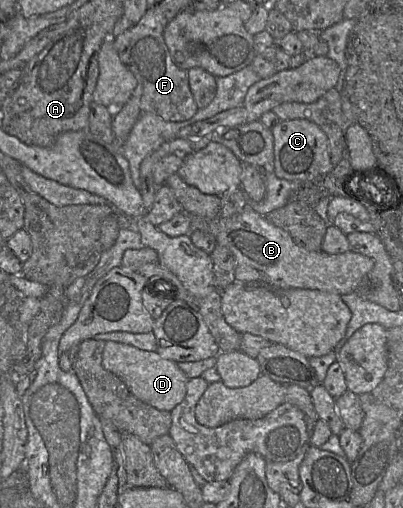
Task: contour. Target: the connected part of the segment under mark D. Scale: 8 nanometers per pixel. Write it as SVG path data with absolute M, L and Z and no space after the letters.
M107 341L103 351L102 366L118 376L136 398L160 411L171 412L185 398L189 378L180 369L178 363L164 359L156 352Z

